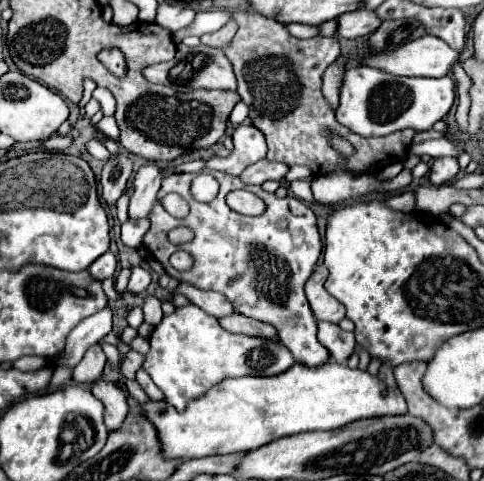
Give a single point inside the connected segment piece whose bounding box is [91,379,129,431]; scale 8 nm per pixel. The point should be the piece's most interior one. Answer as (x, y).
(113, 398)

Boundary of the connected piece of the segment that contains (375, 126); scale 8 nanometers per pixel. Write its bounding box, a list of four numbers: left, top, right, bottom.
[337,67,455,135]

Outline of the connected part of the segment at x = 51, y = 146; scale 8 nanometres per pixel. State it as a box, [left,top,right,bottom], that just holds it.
[43,135,71,151]

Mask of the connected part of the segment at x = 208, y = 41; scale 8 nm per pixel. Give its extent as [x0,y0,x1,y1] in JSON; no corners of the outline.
[201,23,237,47]

